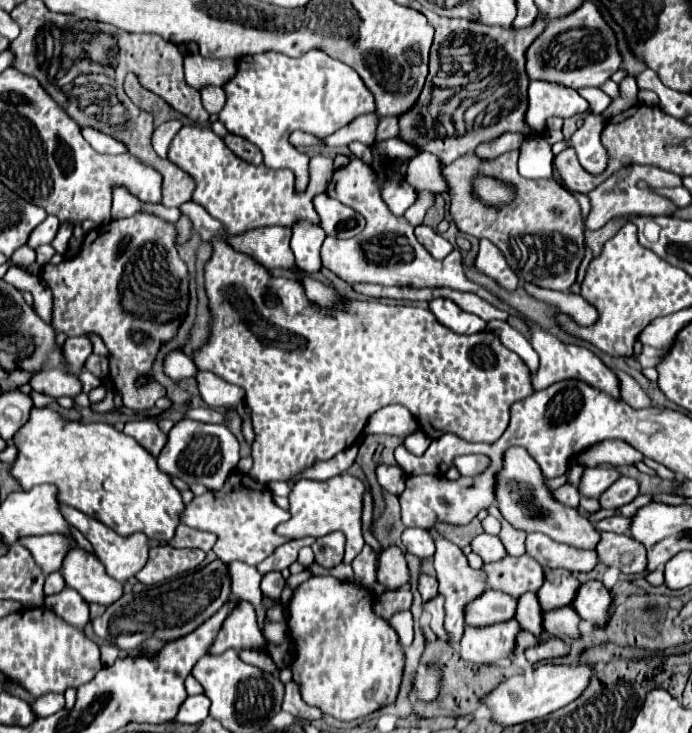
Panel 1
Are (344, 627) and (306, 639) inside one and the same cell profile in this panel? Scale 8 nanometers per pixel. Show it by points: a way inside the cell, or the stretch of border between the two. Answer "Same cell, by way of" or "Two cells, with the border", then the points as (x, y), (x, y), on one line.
Same cell, by way of (325, 634)

